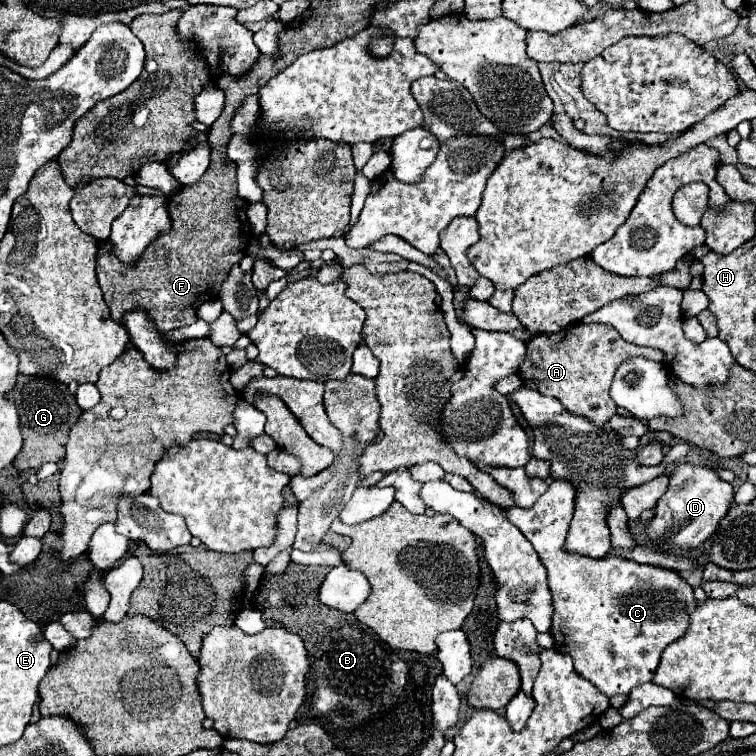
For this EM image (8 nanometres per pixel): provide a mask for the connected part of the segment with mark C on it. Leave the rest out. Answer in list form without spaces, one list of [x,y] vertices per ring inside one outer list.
[[[566,480],[550,482],[548,492],[542,494],[532,508],[524,510],[514,506],[506,512],[506,516],[530,540],[530,544],[540,556],[540,562],[548,572],[548,586],[554,606],[550,630],[550,634],[554,636],[554,648],[562,654],[570,654],[574,660],[574,670],[582,678],[590,680],[606,696],[628,694],[632,688],[654,678],[664,648],[674,640],[682,638],[682,634],[688,630],[690,612],[694,612],[698,600],[694,598],[692,586],[674,570],[638,564],[634,560],[626,560],[620,556],[588,558],[568,552],[564,548],[564,542],[574,512],[574,496],[576,490]]]

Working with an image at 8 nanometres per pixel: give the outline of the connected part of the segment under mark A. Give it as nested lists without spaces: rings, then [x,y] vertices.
[[[572,324],[556,334],[534,336],[528,342],[528,354],[520,366],[520,376],[528,380],[528,384],[534,384],[538,392],[558,398],[568,412],[586,416],[594,424],[604,426],[616,414],[616,404],[610,398],[612,378],[618,366],[632,356],[662,362],[662,352],[624,342],[610,326]]]

